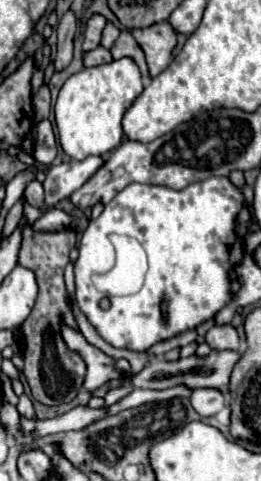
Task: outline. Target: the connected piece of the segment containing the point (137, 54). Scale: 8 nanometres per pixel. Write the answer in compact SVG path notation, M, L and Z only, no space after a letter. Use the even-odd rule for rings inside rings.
M122 31L122 33L120 33L120 37L116 39L116 43L114 43L114 47L110 49L110 53L112 53L114 59L132 57L132 59L138 63L142 77L148 79L148 67L146 67L144 51L142 51L140 45L136 43L136 39L132 39L132 33L130 33L130 31Z

